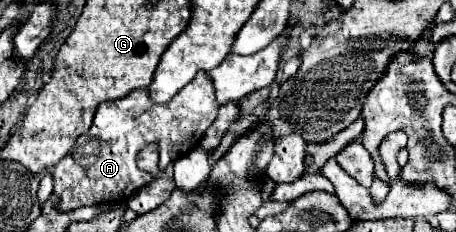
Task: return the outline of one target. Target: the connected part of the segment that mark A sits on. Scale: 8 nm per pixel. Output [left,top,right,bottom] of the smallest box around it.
[52,72,218,212]

